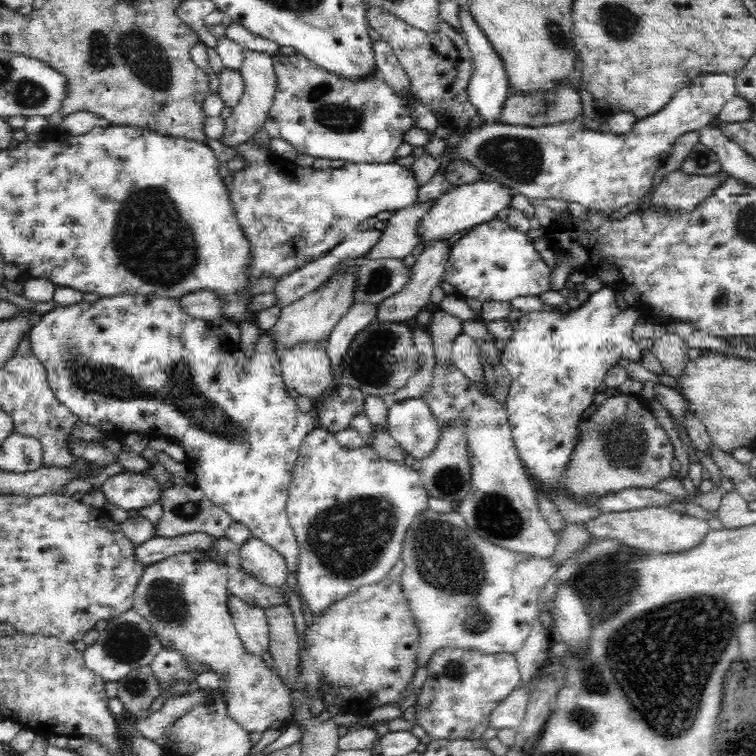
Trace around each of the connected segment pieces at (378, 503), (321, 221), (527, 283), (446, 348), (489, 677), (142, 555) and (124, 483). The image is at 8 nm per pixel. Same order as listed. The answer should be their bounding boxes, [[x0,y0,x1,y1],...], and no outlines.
[[285,426,429,616],[207,138,418,278],[443,217,552,302],[427,308,463,366],[415,647,521,740],[135,532,215,566],[107,472,160,511]]

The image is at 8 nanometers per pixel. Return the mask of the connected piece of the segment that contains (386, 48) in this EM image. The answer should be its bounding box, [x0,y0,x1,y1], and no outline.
[372,39,411,96]

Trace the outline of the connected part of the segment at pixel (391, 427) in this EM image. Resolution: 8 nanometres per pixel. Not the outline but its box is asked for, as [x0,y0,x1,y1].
[386,397,441,461]

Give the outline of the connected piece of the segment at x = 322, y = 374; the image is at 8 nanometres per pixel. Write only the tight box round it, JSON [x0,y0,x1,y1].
[280,342,332,401]

